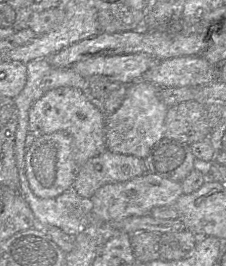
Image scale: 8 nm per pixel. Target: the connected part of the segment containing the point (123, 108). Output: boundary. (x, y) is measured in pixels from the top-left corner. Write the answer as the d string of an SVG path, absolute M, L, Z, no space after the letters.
M142 79L127 86L121 106L105 116L104 135L108 151L145 159L153 146L164 138L164 121L169 107L159 99L158 91L158 87Z

